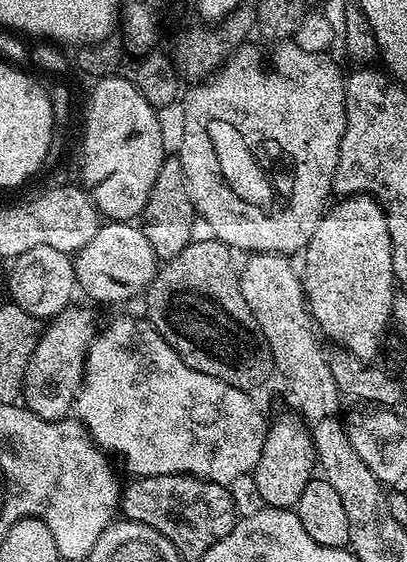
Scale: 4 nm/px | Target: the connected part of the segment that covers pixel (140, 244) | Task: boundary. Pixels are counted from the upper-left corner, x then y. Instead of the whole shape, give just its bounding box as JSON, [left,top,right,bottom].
[75,222,158,304]

